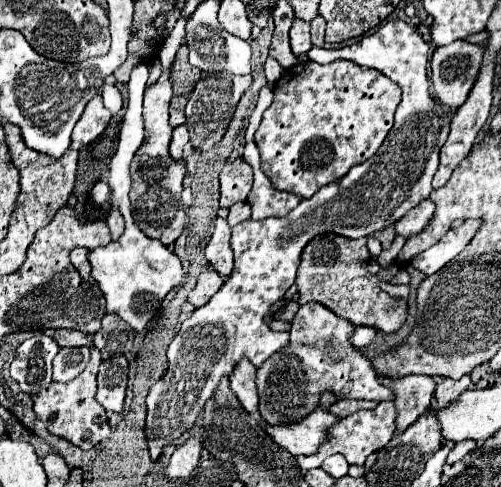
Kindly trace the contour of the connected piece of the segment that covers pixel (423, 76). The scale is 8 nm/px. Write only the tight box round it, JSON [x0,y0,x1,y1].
[145,19,451,461]

